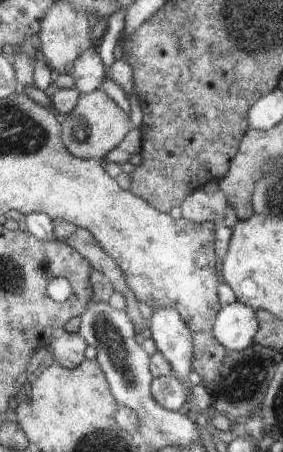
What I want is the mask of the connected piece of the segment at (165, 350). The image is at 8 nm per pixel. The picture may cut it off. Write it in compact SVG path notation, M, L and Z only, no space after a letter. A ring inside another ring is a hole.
M171 307L156 308L148 322L153 342L171 365L173 376L184 386L188 399L191 390L187 387L187 375L192 371L194 359L191 331L177 310Z

